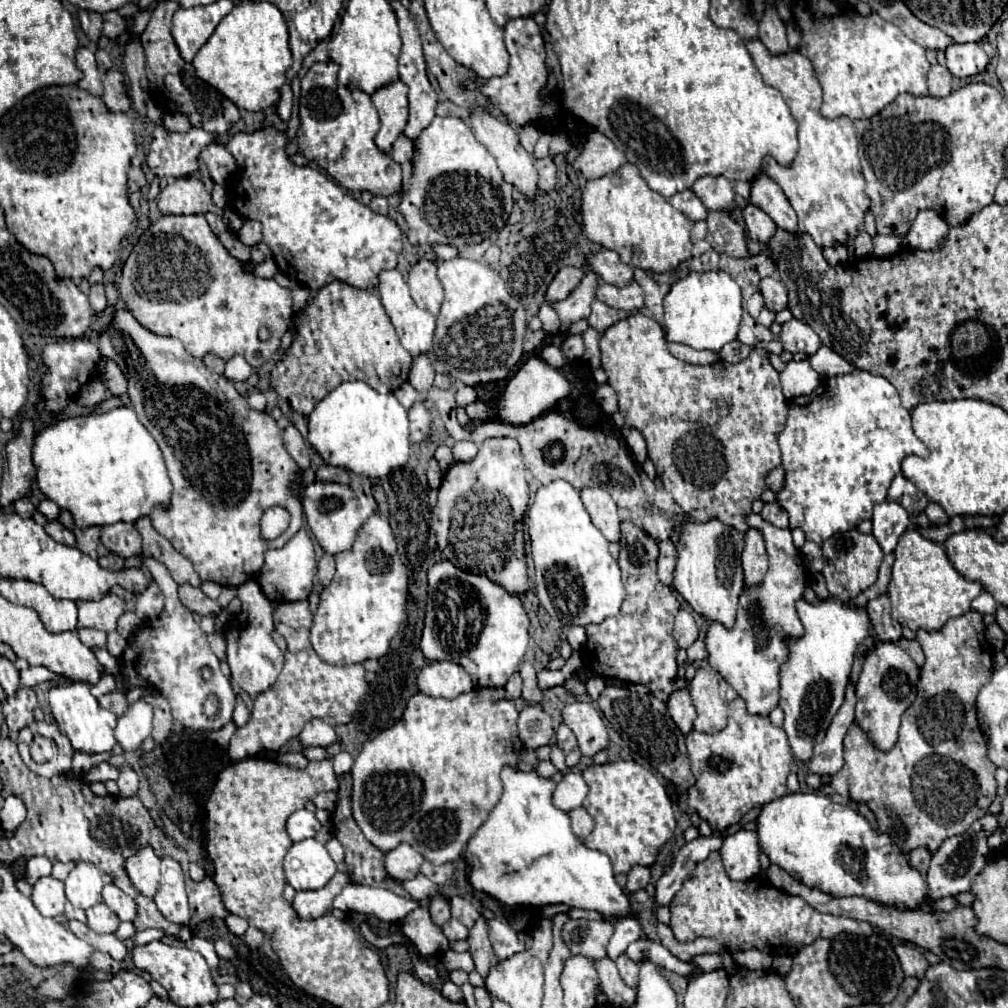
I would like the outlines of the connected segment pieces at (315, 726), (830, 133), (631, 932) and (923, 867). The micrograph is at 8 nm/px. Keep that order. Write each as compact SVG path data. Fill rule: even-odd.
M313 719L309 721L301 735L299 735L299 741L303 747L307 745L319 745L319 747L327 747L331 743L335 743L335 729L329 725L329 723L323 723L321 719Z
M757 37L747 41L747 49L759 73L763 75L763 81L781 91L791 115L799 125L799 153L793 165L781 167L775 159L765 157L763 173L783 189L799 217L799 229L811 235L819 247L847 245L849 239L855 239L865 229L865 213L871 205L865 195L865 179L857 155L853 121L847 117L821 117L821 87L813 75L811 61L799 51L771 57Z
M617 919L615 923L615 933L607 945L607 957L615 961L619 955L625 953L629 943L637 941L643 935L641 923L637 919Z
M917 847L909 853L909 863L913 867L917 867L921 873L929 871L929 863L931 863L931 851L927 847Z

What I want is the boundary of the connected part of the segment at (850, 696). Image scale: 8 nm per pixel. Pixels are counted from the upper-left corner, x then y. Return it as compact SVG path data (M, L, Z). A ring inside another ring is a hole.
M849 683L845 693L845 703L833 717L825 739L813 747L813 757L807 763L808 772L817 775L835 775L843 767L843 737L849 729L849 725L855 721L853 715L855 707L855 689Z

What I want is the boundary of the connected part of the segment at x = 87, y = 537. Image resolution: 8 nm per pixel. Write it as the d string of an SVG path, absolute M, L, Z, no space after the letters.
M61 511L65 519L57 519L59 523L63 523L69 531L73 531L75 539L77 539L77 549L91 555L91 557L99 557L99 549L101 549L101 543L99 543L99 535L101 535L101 527L87 527L87 529L79 529L73 519L71 519L71 513L69 511Z

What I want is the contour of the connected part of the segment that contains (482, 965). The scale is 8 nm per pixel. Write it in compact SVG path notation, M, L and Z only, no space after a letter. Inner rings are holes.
M481 915L475 923L475 927L469 931L469 953L475 961L475 969L479 975L487 975L489 967L491 967L491 941L489 941L489 927L487 927L487 919Z

